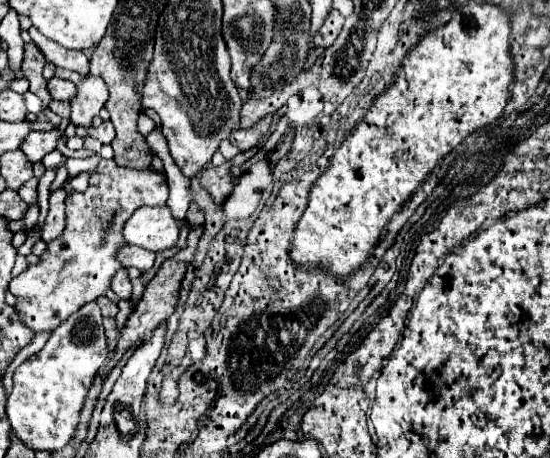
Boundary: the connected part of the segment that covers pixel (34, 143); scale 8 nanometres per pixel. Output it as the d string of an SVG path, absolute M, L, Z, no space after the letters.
M30 131L26 141L22 141L20 151L30 159L30 163L38 163L46 153L54 151L60 139L60 131Z

